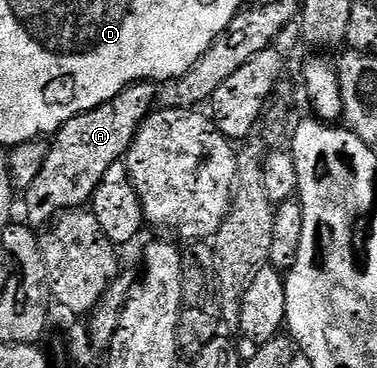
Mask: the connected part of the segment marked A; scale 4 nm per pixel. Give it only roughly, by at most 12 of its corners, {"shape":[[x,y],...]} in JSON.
{"shape":[[152,80],[58,131],[26,190],[33,223],[91,203],[157,109]]}

